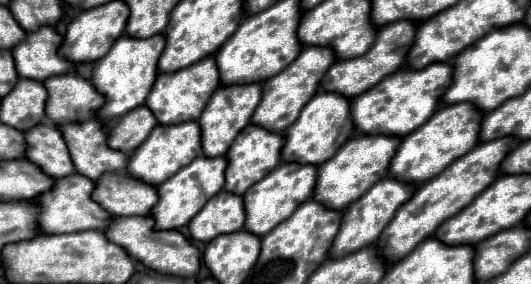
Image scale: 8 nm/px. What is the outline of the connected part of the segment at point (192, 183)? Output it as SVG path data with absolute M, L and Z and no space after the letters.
M199 155L189 165L179 169L171 179L159 185L159 203L153 209L155 229L179 229L203 209L203 205L223 189L223 169L227 169L227 157L203 157Z

